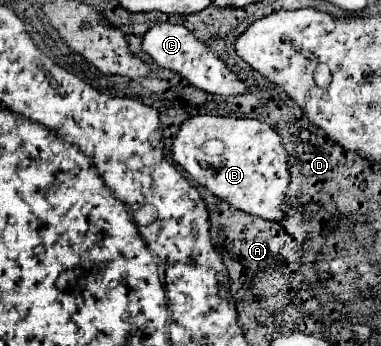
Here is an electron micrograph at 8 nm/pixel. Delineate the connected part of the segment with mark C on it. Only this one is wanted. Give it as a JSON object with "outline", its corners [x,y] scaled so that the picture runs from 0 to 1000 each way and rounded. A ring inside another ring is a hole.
{"outline":[[[404,69],[373,116],[378,150],[425,197],[457,202],[478,214],[504,249],[551,266],[551,272],[577,272],[577,277],[604,277],[604,272],[640,272],[651,266],[651,249],[593,191],[593,179],[567,162],[567,150],[551,145],[541,121],[514,110],[493,81],[478,69]]]}

